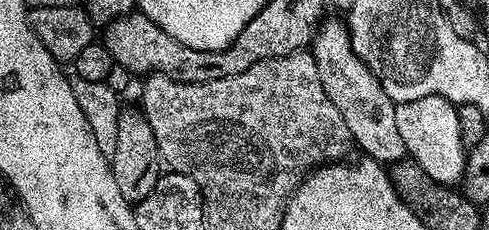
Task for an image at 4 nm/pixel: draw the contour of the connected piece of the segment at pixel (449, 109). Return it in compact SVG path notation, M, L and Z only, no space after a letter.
M443 95L420 97L416 101L399 103L396 106L396 125L400 129L400 137L404 137L407 156L413 162L419 163L428 173L428 177L432 177L432 181L437 183L457 184L462 178L462 172L466 170L468 147L467 144L462 144L464 130L461 127L459 116L459 108L444 98Z

